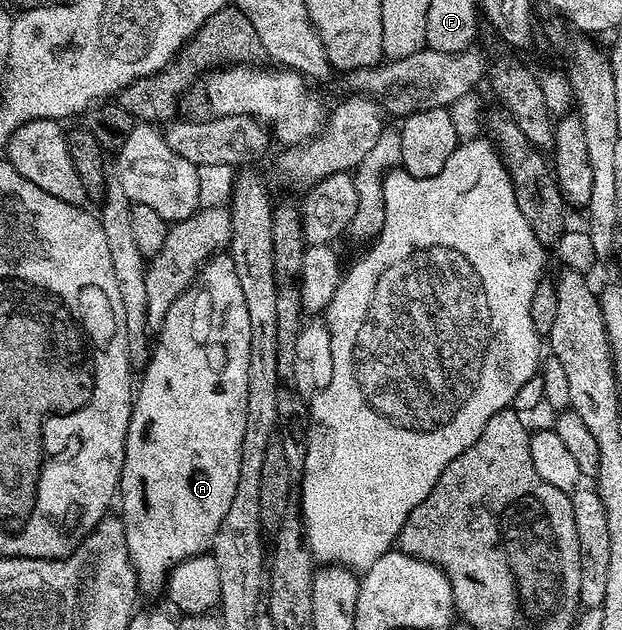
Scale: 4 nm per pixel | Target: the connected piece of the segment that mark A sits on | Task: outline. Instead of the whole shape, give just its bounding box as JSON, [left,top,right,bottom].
[118,252,249,591]

